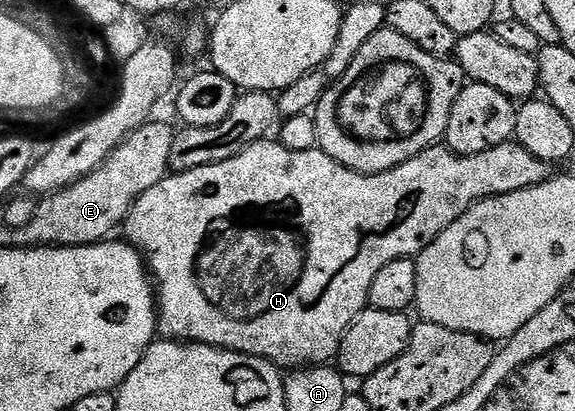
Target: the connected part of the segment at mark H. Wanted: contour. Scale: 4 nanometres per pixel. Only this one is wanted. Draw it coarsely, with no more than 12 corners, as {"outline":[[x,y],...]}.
{"outline":[[258,139],[121,231],[168,340],[327,365],[389,261],[553,167]]}

